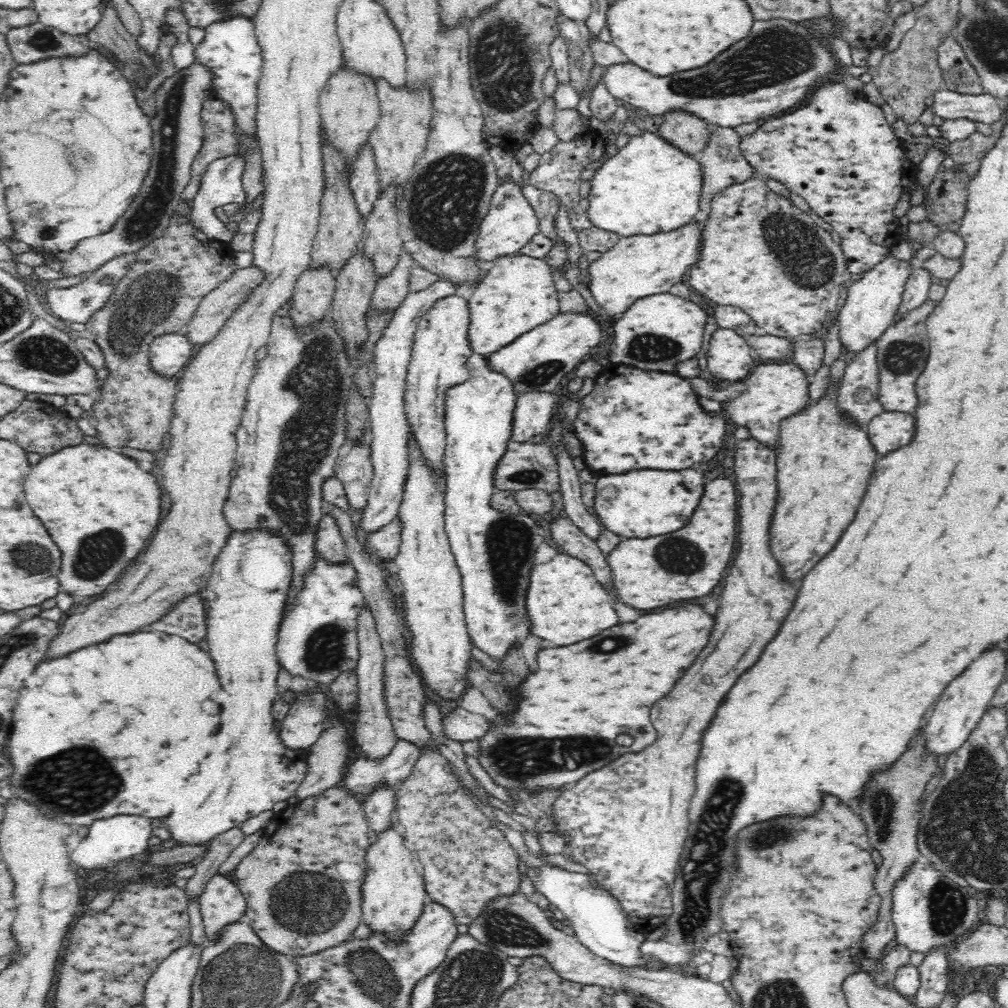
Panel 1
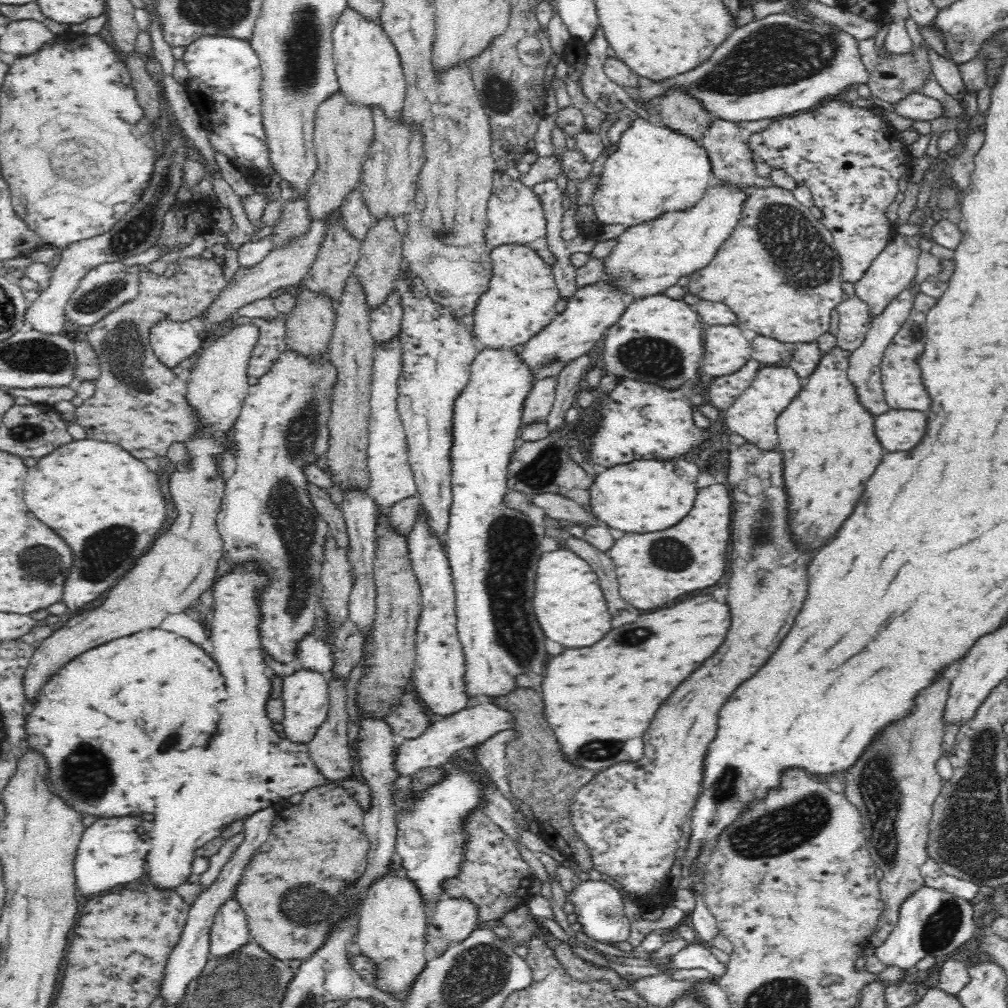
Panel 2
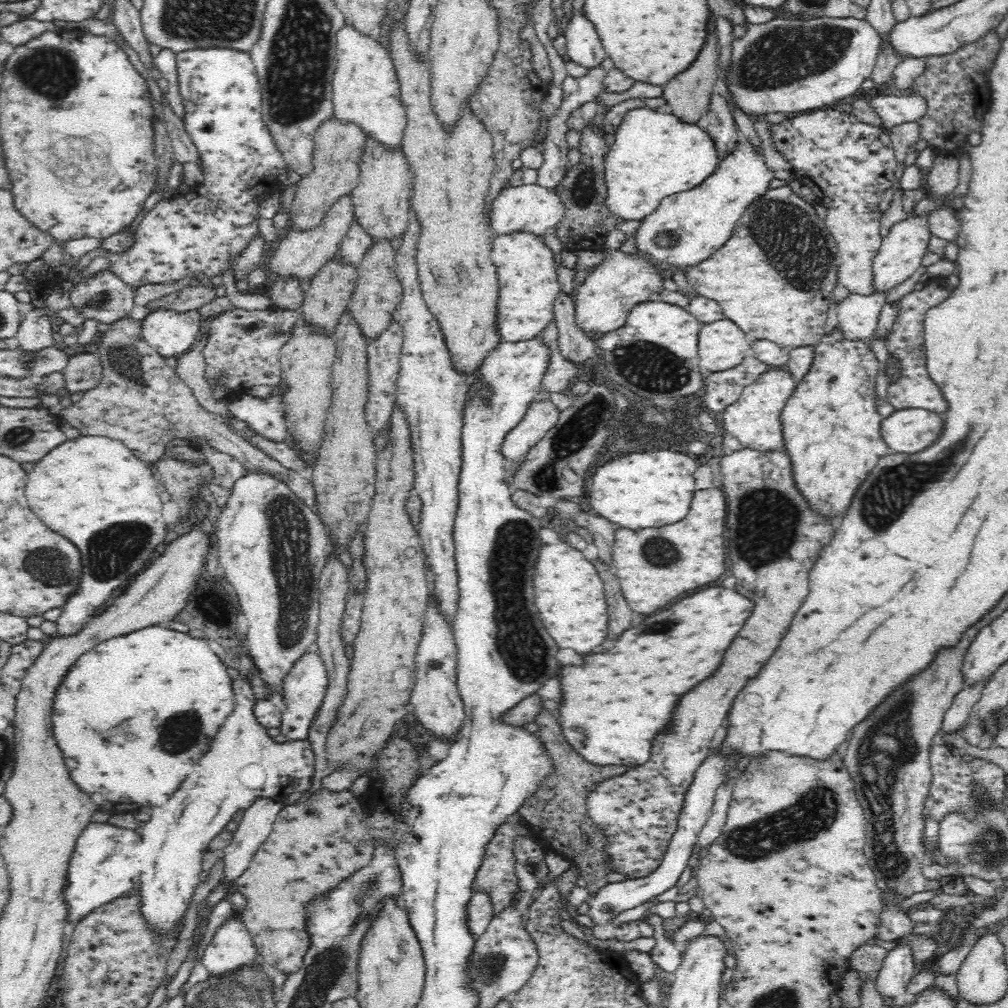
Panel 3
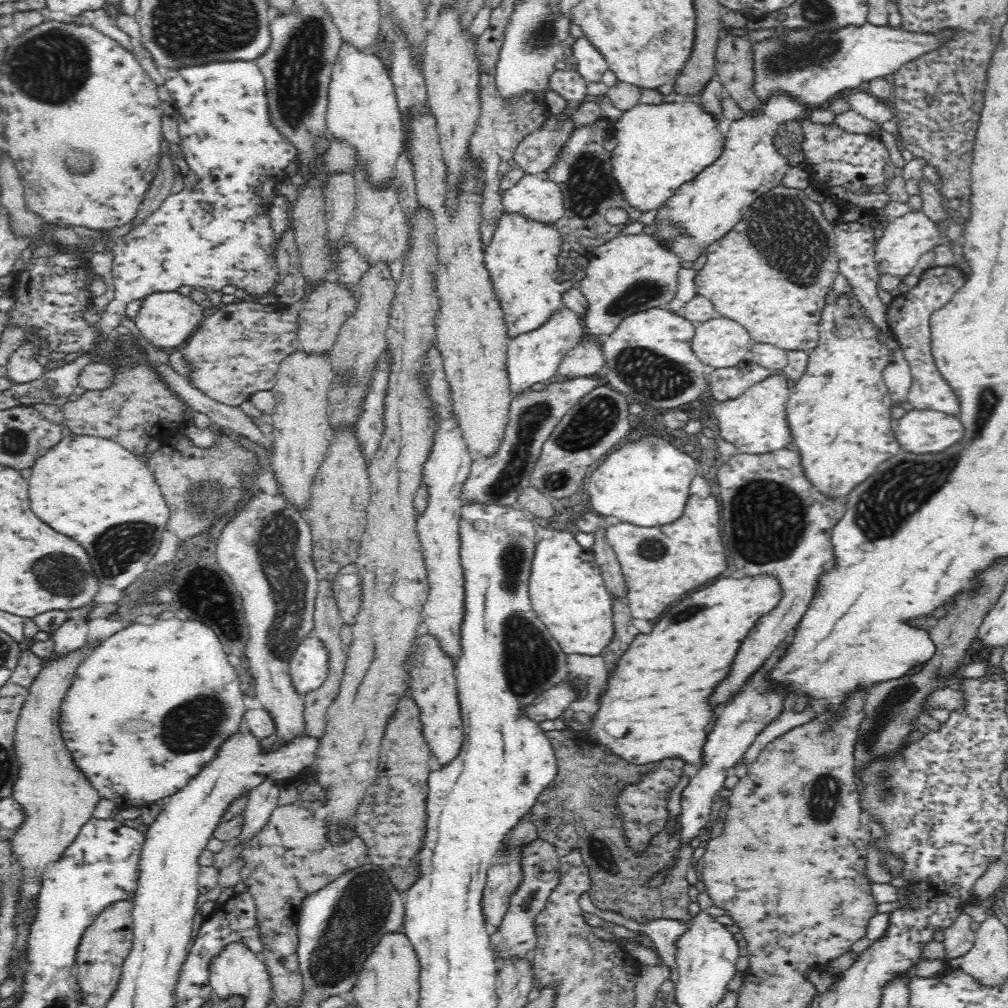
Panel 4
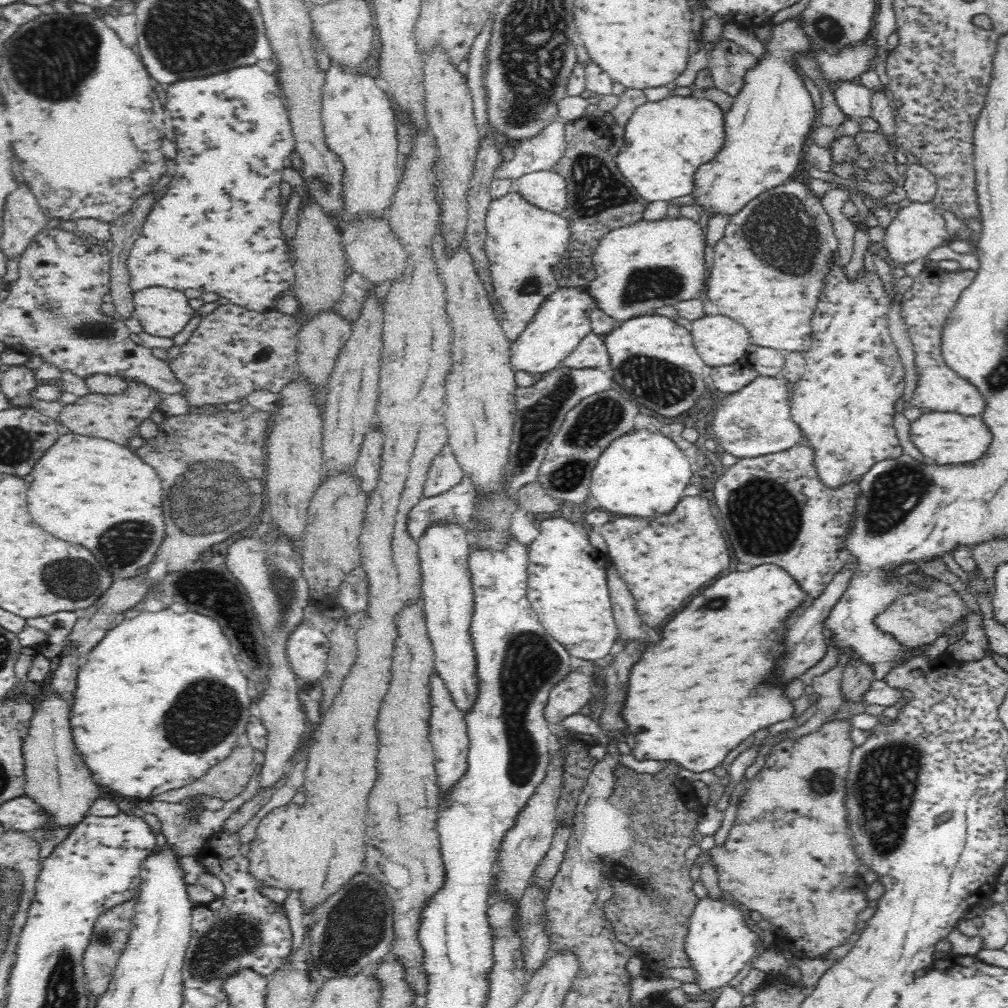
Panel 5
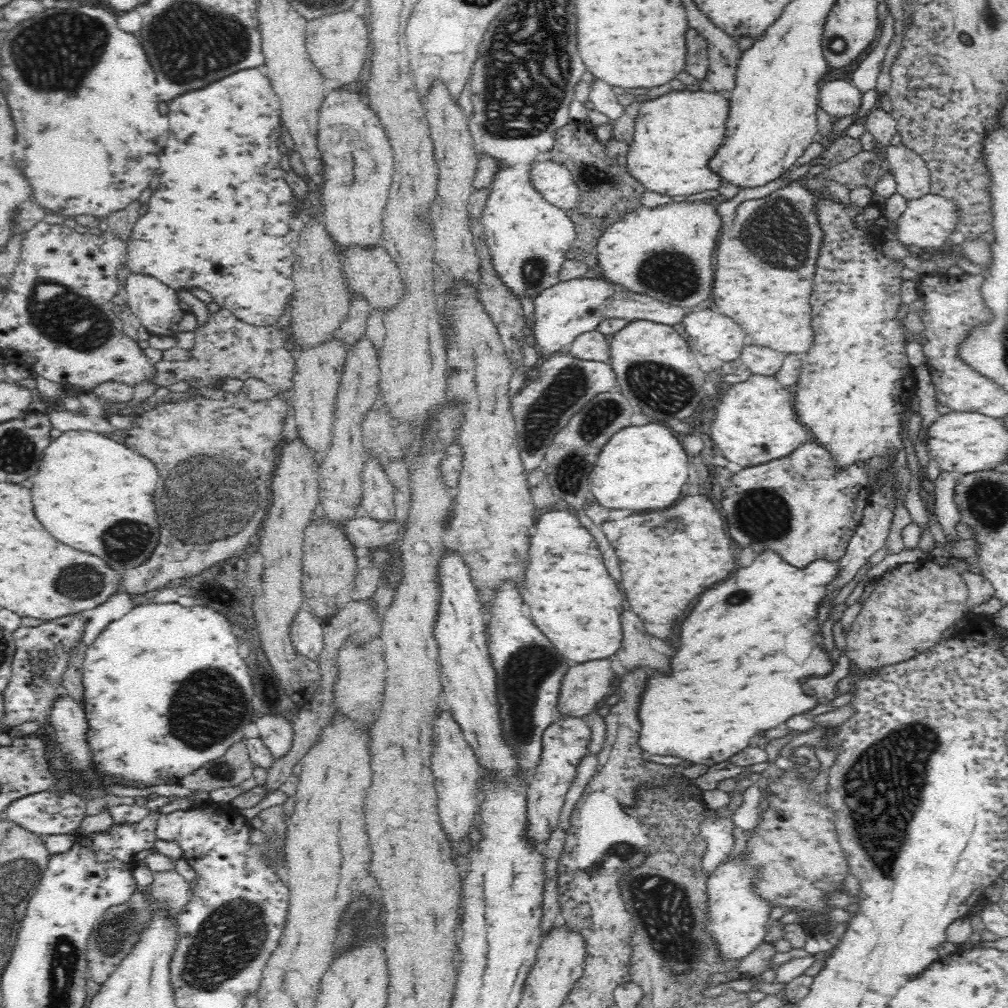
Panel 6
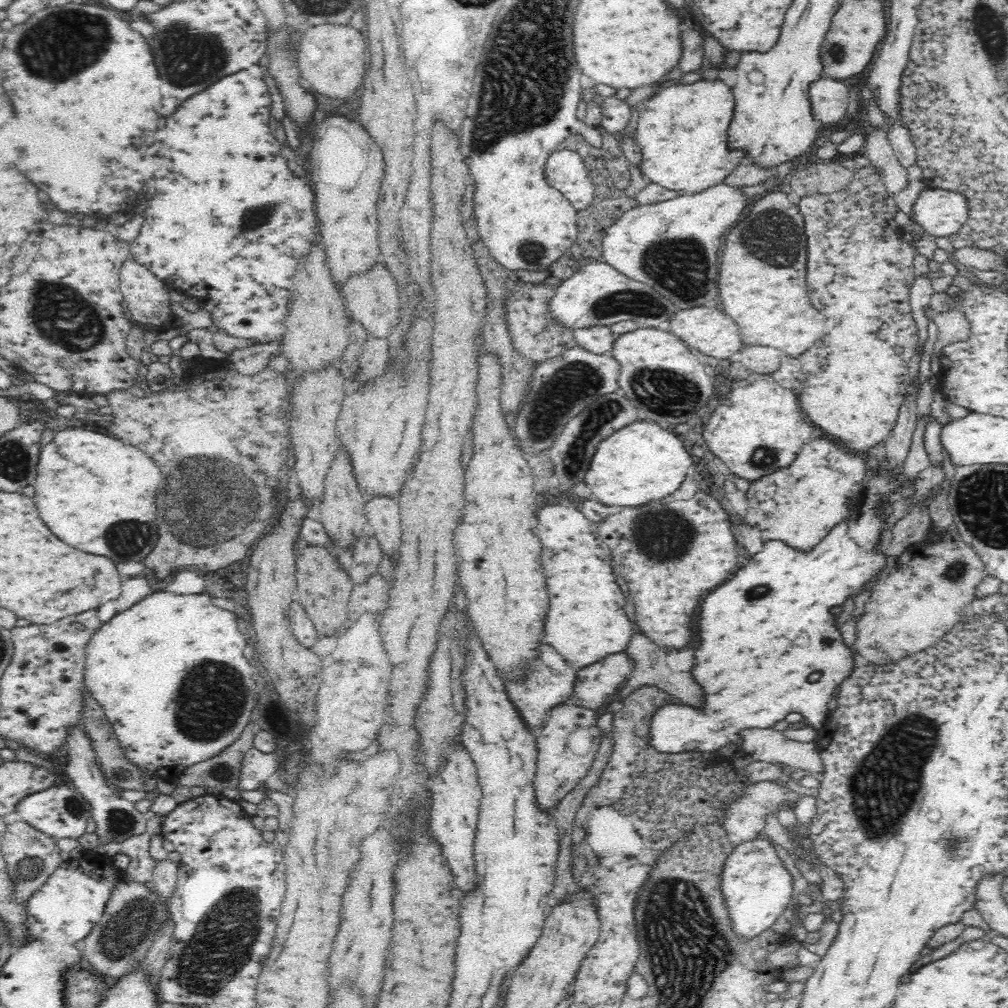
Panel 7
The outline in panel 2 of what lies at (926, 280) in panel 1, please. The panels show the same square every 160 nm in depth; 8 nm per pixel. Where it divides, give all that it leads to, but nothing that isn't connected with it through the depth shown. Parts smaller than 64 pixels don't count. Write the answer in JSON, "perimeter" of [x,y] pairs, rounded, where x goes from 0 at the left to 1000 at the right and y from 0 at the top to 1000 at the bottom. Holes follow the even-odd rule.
{"perimeter":[[[909,288],[895,289],[889,296],[886,296],[877,308],[866,314],[866,320],[859,331],[859,336],[855,342],[846,348],[844,354],[842,374],[845,380],[851,384],[851,396],[858,405],[863,405],[862,409],[868,413],[878,411],[883,408],[883,403],[879,400],[878,389],[874,380],[874,360],[881,343],[887,336],[887,332],[895,325],[900,317],[903,307],[905,306],[907,291]]]}

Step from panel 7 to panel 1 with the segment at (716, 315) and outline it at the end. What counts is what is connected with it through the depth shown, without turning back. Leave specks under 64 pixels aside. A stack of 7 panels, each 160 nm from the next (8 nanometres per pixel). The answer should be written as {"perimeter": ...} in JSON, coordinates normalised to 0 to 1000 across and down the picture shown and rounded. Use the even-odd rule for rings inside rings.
{"perimeter":[[[712,325],[706,329],[704,337],[702,337],[702,370],[708,372],[708,378],[720,378],[734,377],[738,375],[738,371],[744,371],[744,367],[751,363],[751,358],[748,357],[748,349],[742,341],[740,341],[739,335],[732,333],[728,327],[724,325]]]}

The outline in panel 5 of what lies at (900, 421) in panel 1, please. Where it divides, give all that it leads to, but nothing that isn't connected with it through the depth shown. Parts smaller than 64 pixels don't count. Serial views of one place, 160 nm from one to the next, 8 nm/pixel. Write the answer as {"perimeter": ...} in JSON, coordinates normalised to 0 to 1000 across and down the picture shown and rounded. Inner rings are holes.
{"perimeter":[[[923,408],[903,419],[902,433],[917,454],[930,462],[966,460],[986,438],[986,433],[972,413],[954,413],[948,409]]]}

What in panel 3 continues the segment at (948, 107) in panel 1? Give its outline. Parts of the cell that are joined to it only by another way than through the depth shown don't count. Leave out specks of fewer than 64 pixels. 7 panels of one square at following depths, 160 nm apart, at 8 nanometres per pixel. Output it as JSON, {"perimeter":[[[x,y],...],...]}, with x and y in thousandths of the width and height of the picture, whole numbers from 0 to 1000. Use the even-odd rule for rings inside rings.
{"perimeter":[[[905,93],[905,95],[887,95],[887,94],[873,94],[865,97],[861,101],[861,105],[865,107],[865,111],[875,119],[875,126],[879,129],[895,123],[896,121],[909,121],[911,116],[914,116],[919,109],[918,99],[912,93]]]}

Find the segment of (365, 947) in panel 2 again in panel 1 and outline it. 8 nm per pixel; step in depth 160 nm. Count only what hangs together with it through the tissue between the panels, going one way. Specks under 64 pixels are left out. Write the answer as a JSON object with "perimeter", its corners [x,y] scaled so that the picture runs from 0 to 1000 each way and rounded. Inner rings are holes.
{"perimeter":[[[390,821],[373,828],[373,837],[364,847],[363,873],[360,873],[358,915],[368,925],[380,929],[386,937],[401,937],[405,925],[410,923],[426,894],[420,869],[413,865],[408,845],[400,837],[400,831]]]}

